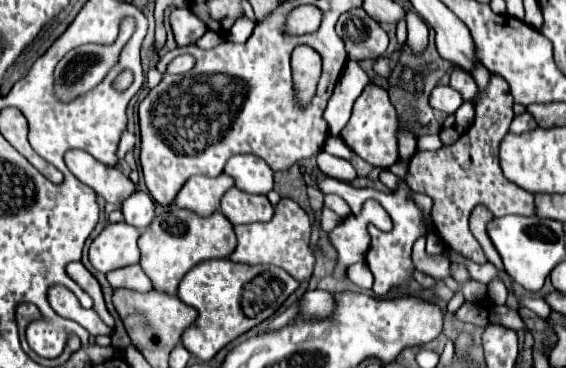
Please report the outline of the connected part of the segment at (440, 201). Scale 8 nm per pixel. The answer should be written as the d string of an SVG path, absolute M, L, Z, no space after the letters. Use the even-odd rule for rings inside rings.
M496 73L490 75L488 87L480 91L474 101L476 117L472 127L468 127L454 145L440 147L438 151L416 151L416 155L410 159L408 175L404 177L406 185L412 191L426 193L428 197L434 199L432 217L442 241L450 249L462 253L464 257L476 263L488 261L484 251L480 249L480 243L472 237L468 227L470 213L476 205L484 205L494 217L504 217L510 213L526 215L526 217L536 215L534 195L510 183L504 177L498 163L498 145L502 137L508 133L510 121L514 117L512 105L514 99L510 95L510 87L504 81L504 77Z

